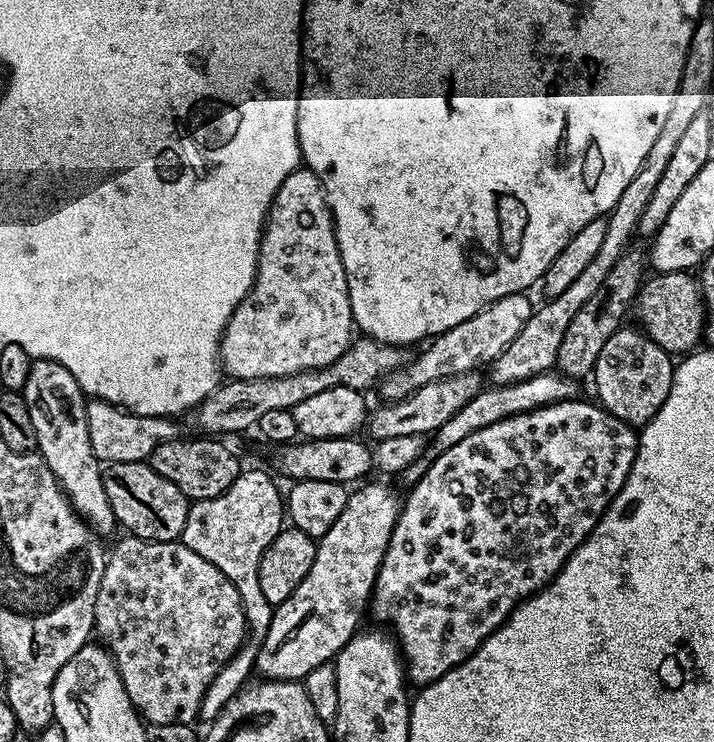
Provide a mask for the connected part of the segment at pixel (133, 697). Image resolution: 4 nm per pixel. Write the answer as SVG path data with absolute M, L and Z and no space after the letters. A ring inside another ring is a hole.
M131 534L121 537L110 548L104 562L94 606L95 635L101 636L103 647L112 653L112 661L116 663L130 702L149 725L191 725L199 717L207 688L221 667L227 665L244 644L244 635L250 628L244 603L234 582L183 542L154 542Z

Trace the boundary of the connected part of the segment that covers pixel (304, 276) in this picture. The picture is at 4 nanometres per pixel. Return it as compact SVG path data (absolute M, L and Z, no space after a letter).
M301 166L288 175L286 182L282 182L264 219L256 283L232 312L220 339L220 362L223 371L233 380L278 378L330 366L330 362L342 358L353 339L354 321L346 286L346 270L342 266L336 241L336 224L322 190L322 182L318 182L310 169Z

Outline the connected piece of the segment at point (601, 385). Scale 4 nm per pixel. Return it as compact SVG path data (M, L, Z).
M622 326L610 334L610 338L606 338L606 346L602 346L602 354L598 354L594 369L595 399L614 418L640 430L656 417L658 410L662 410L662 402L666 402L670 394L674 360L639 327L628 327Z

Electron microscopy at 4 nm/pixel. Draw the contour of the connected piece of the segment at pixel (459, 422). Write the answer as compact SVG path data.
M553 370L538 374L534 378L526 378L517 384L499 384L487 387L474 398L470 398L470 402L466 402L466 406L462 406L462 410L458 410L458 414L454 414L454 418L450 418L450 422L443 424L434 433L430 440L431 451L433 448L433 453L442 453L450 446L462 442L462 438L482 430L486 426L494 426L494 422L502 422L506 418L523 412L532 412L535 408L544 408L547 404L577 399L581 395L580 386L577 381L567 379L561 376L559 371Z

